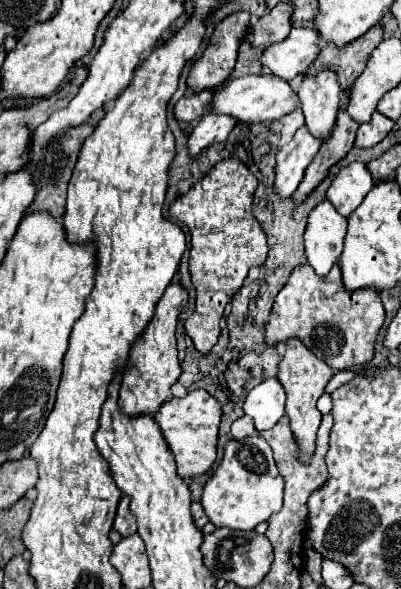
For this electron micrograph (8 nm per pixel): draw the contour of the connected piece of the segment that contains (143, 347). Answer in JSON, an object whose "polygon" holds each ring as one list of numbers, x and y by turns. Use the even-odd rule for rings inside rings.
{"polygon":[[170,282,166,292,162,294,160,302,156,304,156,312,144,332,132,342,130,354,128,354,128,368,122,378,120,388,120,408,128,412,130,416,136,414,156,414,160,404,172,398,170,386,178,380,182,374,180,362,178,362,178,350,176,350,176,322,182,314,184,306,188,304,188,290,180,282]]}

